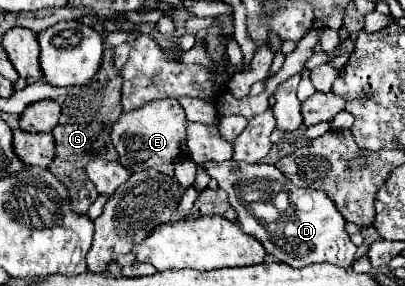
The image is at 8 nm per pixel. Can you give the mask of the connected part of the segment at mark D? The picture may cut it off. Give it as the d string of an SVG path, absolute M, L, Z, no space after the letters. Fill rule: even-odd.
M205 163L203 165L223 191L229 195L231 207L237 211L237 225L247 235L255 237L275 261L291 267L303 267L309 263L335 263L339 267L351 267L357 247L349 239L345 229L347 219L339 213L335 203L315 189L295 187L283 177L275 165L267 163ZM291 191L291 203L281 193Z

